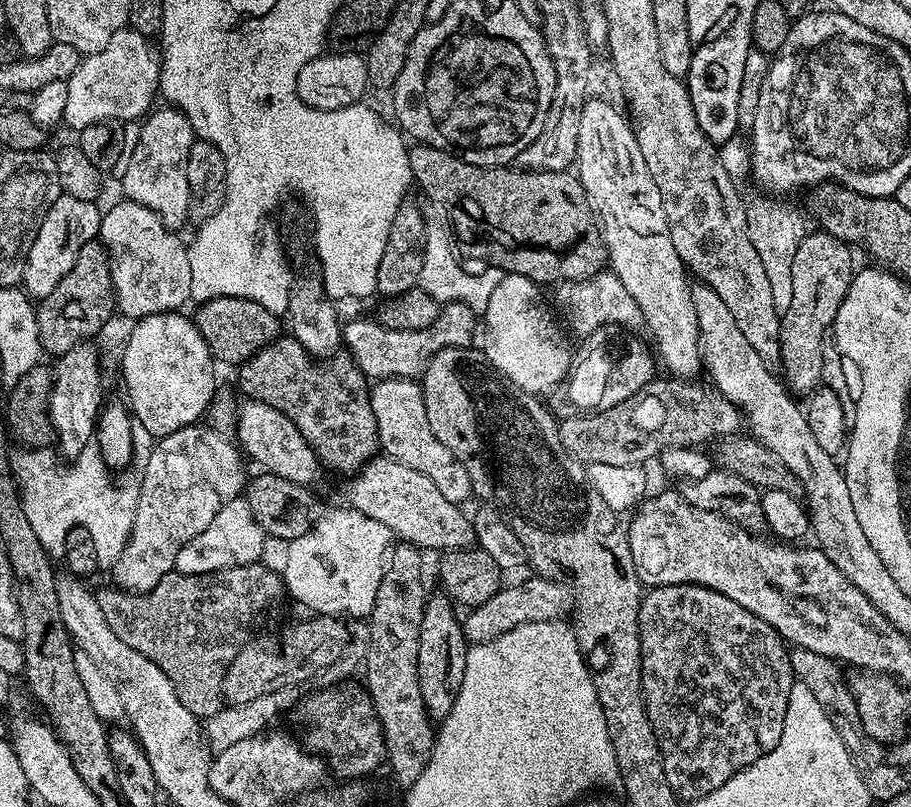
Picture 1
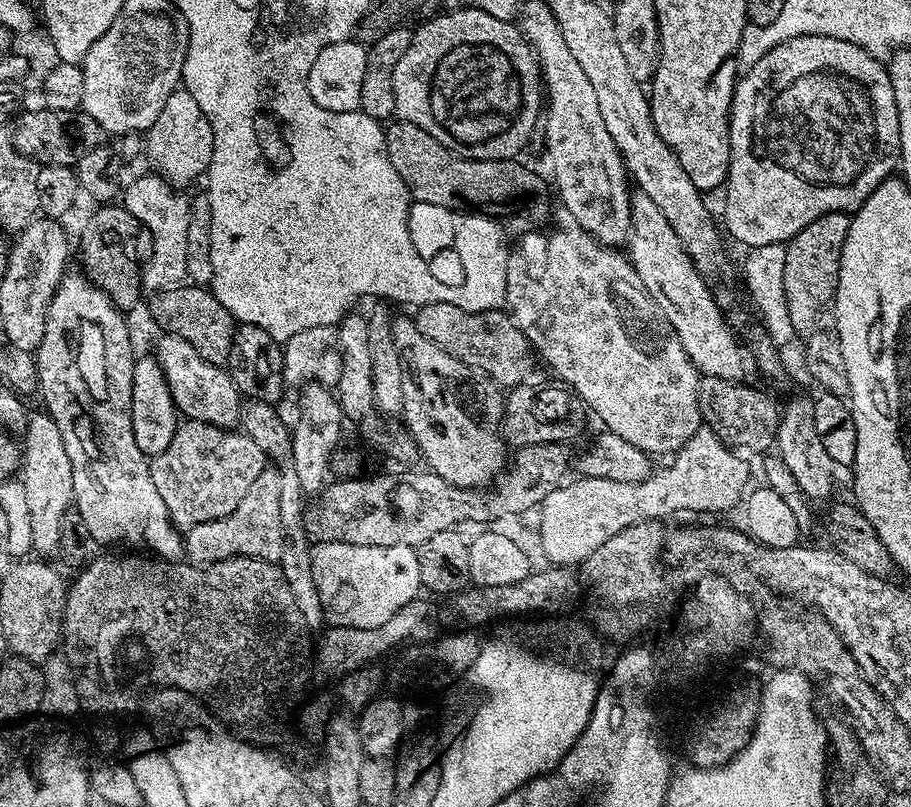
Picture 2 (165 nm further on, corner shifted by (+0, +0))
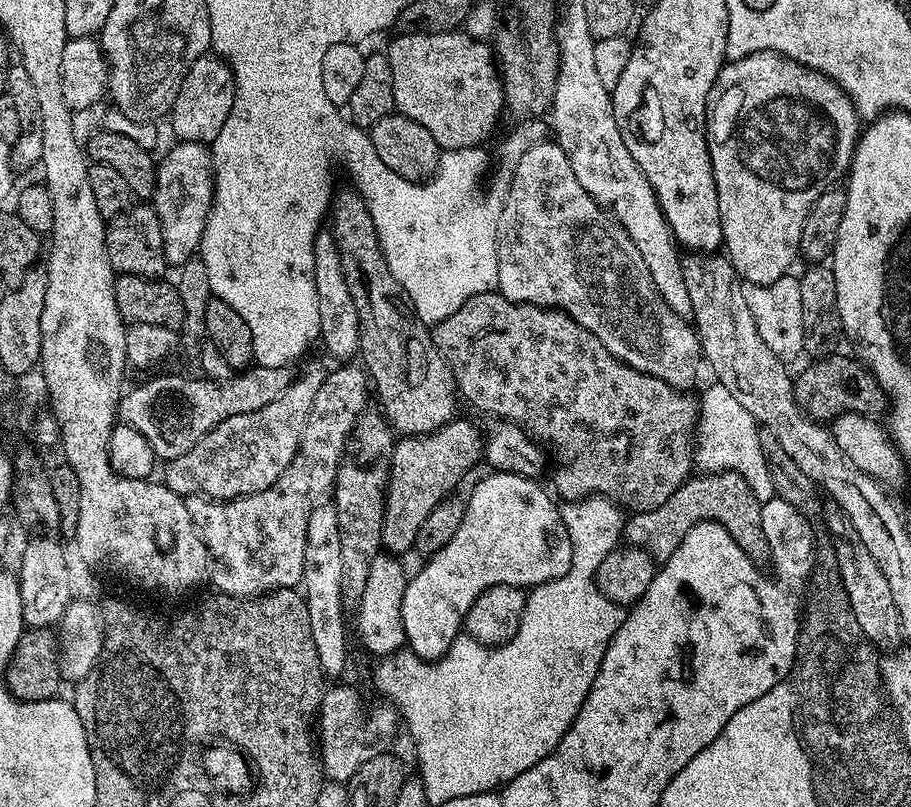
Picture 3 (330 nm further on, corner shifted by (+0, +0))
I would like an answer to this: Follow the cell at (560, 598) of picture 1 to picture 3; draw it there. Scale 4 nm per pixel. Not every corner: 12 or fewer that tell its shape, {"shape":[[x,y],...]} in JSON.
{"shape":[[737,472],[693,475],[627,517],[631,547],[667,558],[694,526],[720,524],[757,562],[771,557],[761,501]]}

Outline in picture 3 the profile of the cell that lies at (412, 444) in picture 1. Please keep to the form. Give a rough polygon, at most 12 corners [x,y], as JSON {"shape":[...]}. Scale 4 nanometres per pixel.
{"shape":[[331,231],[316,233],[319,339],[336,362],[360,351],[358,306]]}

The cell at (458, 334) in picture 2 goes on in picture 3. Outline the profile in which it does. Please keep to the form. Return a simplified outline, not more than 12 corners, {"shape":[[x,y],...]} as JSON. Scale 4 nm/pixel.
{"shape":[[559,308],[431,329],[456,386],[556,451],[555,495],[662,506],[698,400]]}

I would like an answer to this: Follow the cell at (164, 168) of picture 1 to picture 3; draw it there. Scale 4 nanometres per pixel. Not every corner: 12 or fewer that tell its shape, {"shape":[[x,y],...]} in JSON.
{"shape":[[190,66],[170,113],[175,139],[211,145],[234,106],[232,67]]}

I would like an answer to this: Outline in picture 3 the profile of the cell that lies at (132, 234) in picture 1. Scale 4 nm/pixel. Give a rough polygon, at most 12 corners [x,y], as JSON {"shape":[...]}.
{"shape":[[181,140],[156,165],[150,201],[164,256],[200,251],[214,199],[209,145]]}

